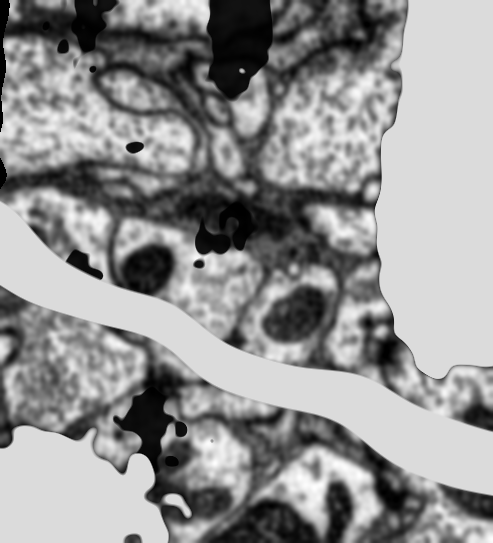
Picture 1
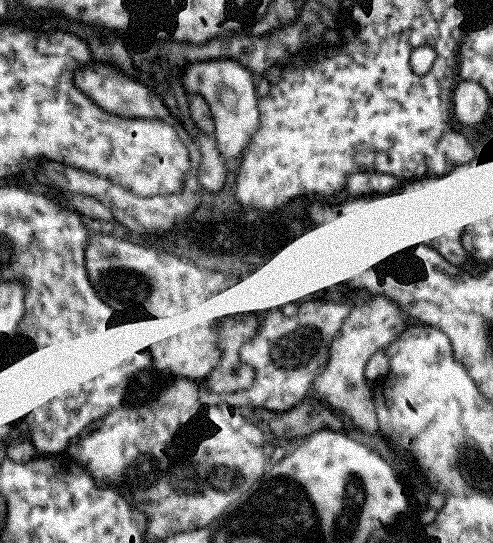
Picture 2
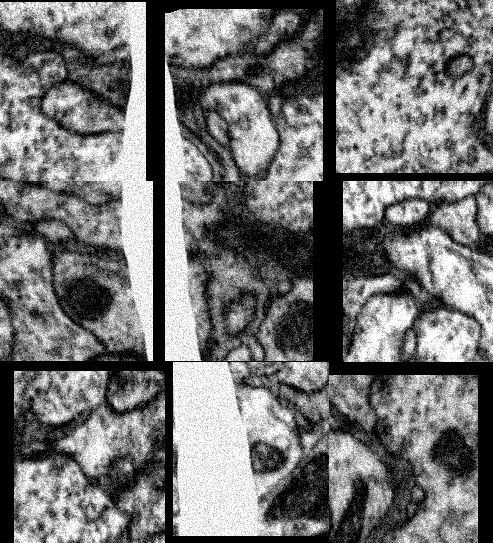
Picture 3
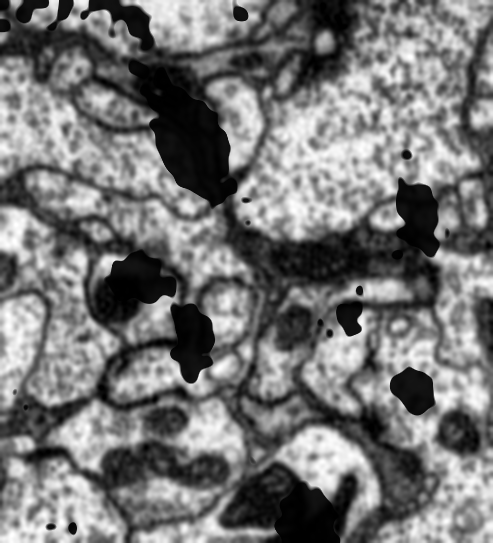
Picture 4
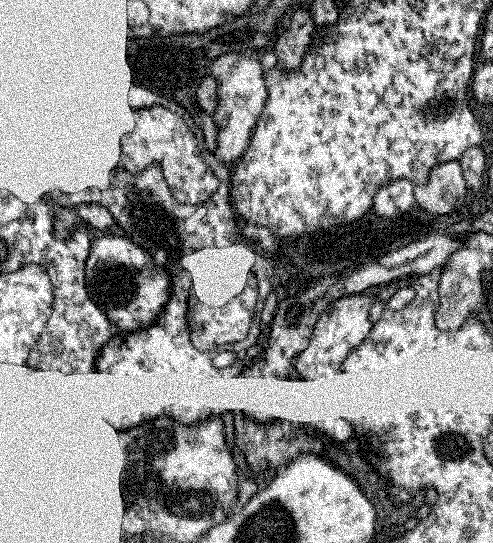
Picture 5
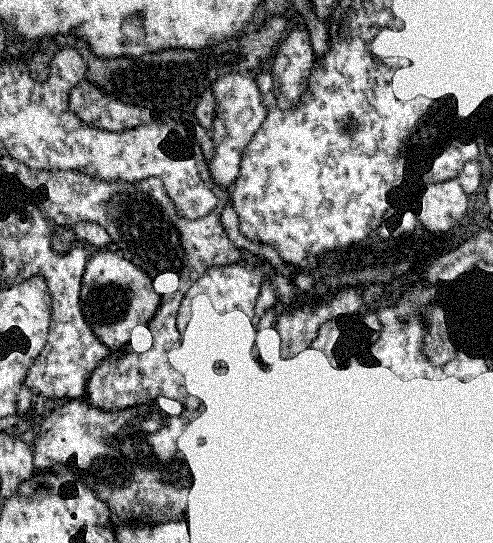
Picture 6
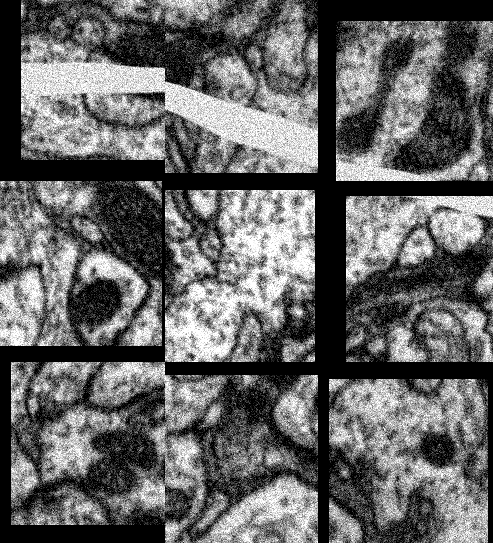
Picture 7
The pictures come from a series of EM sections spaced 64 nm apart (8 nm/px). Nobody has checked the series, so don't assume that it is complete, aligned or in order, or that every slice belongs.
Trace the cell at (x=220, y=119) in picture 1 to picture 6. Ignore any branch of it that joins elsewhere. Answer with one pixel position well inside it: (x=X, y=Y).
(x=205, y=109)

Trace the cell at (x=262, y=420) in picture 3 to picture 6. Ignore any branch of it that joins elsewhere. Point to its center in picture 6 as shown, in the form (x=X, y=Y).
(x=146, y=478)

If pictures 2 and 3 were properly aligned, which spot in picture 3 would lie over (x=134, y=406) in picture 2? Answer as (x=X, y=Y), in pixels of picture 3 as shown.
(x=122, y=403)

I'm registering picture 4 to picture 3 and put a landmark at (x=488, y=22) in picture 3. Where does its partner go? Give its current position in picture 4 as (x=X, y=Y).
(x=458, y=33)

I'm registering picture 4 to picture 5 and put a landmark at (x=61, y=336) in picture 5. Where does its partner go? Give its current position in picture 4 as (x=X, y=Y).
(x=59, y=359)

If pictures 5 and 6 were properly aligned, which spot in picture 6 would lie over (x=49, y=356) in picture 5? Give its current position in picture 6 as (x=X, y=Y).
(x=47, y=380)

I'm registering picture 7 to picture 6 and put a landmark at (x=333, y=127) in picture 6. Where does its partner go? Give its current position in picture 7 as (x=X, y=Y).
(x=342, y=133)

